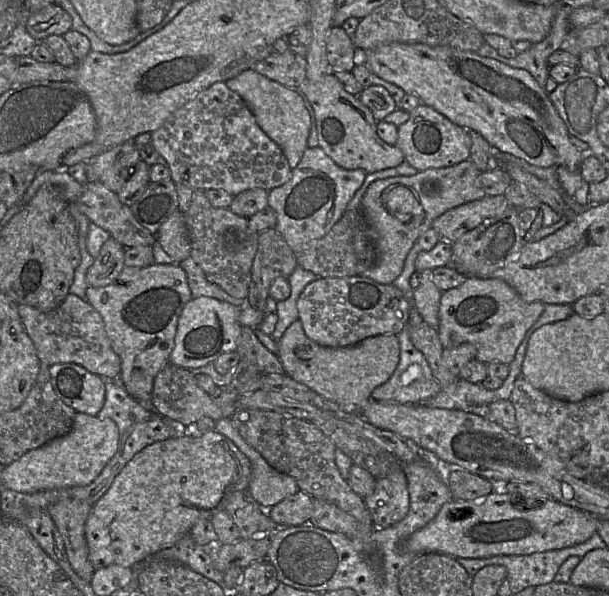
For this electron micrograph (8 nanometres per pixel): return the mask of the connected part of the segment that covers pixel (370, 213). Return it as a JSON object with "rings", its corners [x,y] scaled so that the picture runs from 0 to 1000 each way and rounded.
{"rings":[[[768,267],[741,280],[703,284],[678,295],[650,295],[609,307],[594,332],[591,354],[611,388],[614,441],[593,463],[624,477],[645,477],[662,455],[670,424],[718,364],[800,327],[787,310],[787,292],[787,284]]]}

